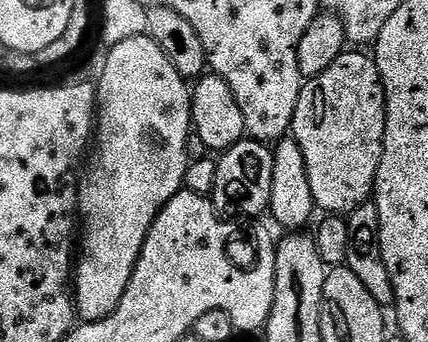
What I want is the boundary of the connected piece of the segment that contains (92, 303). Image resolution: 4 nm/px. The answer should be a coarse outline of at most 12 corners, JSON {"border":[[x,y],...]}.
{"border":[[144,34],[97,77],[73,295],[112,316],[179,192],[192,89]]}

